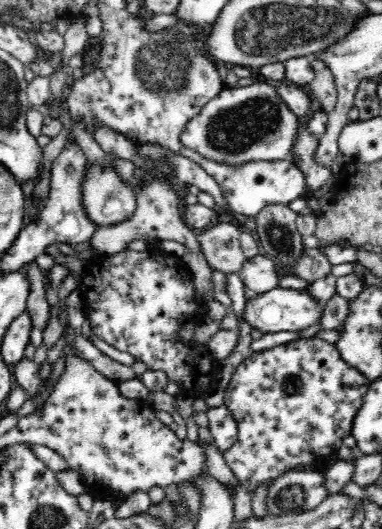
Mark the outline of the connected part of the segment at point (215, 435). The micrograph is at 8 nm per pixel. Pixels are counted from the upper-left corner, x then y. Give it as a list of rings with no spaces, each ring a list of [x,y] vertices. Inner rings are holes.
[[[226,406],[212,408],[206,411],[208,416],[208,430],[212,436],[212,442],[221,455],[235,444],[238,437],[237,423],[226,409]]]

